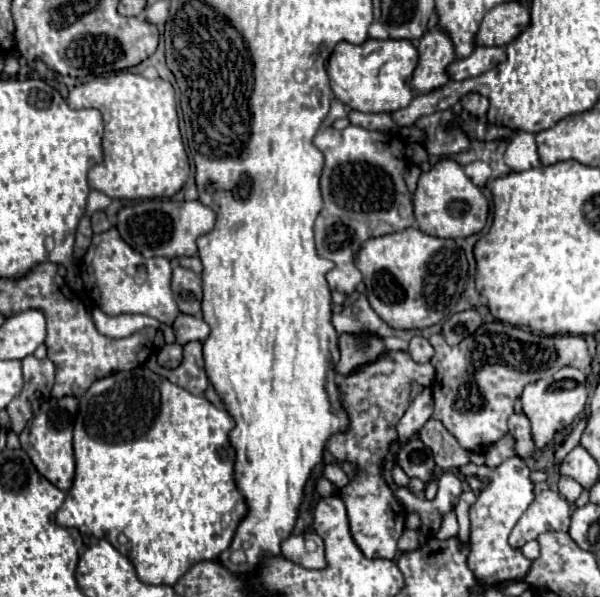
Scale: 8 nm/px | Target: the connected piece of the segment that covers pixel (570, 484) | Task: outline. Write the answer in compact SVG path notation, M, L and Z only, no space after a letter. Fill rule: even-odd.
M562 477L562 495L568 499L570 505L578 499L580 491L582 491L582 485L578 481L574 481L572 477Z

